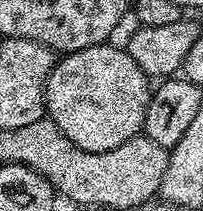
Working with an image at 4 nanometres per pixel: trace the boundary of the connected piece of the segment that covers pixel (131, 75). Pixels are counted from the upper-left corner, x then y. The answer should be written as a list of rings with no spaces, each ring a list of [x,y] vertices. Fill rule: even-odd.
[[[109,42],[105,44],[97,44],[96,46],[88,46],[84,50],[76,50],[75,52],[65,53],[55,63],[54,69],[48,74],[46,79],[46,110],[45,115],[52,121],[55,126],[64,133],[80,150],[88,150],[89,152],[103,152],[104,150],[116,150],[116,146],[120,146],[124,142],[128,142],[134,136],[142,132],[142,123],[148,114],[148,102],[152,91],[151,77],[144,74],[144,70],[140,70],[140,66],[136,66],[136,62],[132,62],[132,58],[126,52],[125,48],[117,48]]]

